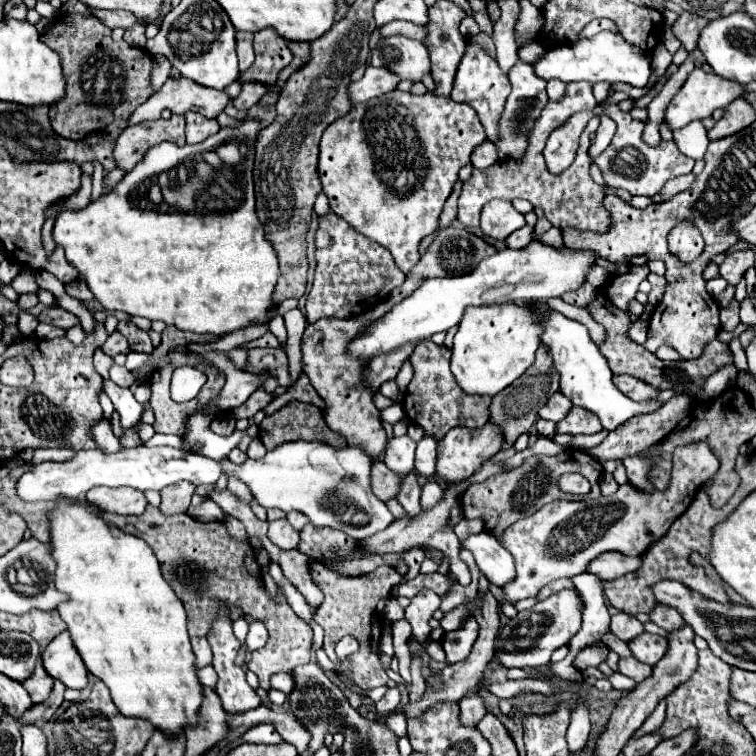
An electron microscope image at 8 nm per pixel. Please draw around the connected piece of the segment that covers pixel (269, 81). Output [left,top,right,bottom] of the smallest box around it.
[239,30,293,92]

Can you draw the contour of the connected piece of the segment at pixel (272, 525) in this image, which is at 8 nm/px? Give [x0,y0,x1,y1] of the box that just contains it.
[267,518,299,550]

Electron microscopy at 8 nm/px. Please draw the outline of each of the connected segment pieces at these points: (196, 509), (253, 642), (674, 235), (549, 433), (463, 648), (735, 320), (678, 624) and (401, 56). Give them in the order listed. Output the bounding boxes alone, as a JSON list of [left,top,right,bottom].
[[187,500,223,522],[245,622,267,652],[669,222,703,262],[535,418,557,438],[441,618,477,664],[721,300,739,330],[649,604,685,632],[371,36,429,82]]

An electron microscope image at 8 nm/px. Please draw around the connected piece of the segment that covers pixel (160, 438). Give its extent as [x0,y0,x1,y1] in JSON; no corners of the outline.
[147,434,181,446]

